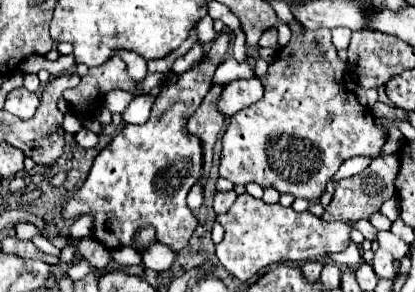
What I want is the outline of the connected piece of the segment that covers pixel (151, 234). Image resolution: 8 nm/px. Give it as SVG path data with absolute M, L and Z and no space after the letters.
M147 226L147 228L143 228L139 234L137 234L137 240L139 240L139 250L141 250L141 254L153 244L153 238L155 238L155 230L151 228L151 226Z

